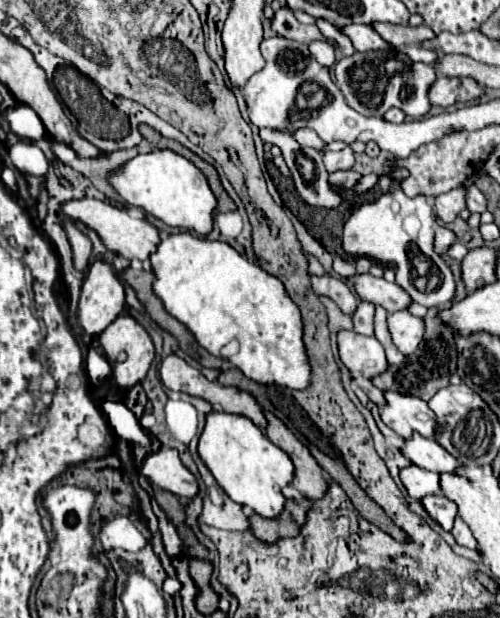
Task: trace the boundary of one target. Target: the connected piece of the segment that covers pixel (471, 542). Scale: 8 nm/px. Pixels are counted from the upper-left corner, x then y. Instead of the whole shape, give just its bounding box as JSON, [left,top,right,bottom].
[452,516,476,548]

